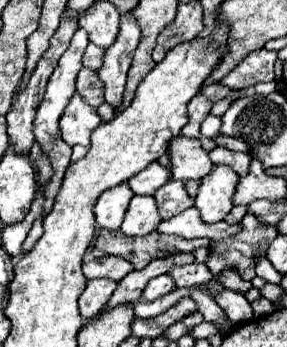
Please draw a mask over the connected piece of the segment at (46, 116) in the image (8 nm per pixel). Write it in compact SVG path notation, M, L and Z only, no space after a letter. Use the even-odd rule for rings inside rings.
M77 30L75 36L73 36L73 40L71 40L71 44L69 44L69 48L67 48L65 54L61 56L61 60L59 60L55 72L53 72L51 78L49 78L47 96L43 98L43 102L41 102L39 108L37 108L33 134L35 134L35 142L41 142L41 146L45 146L45 154L49 154L49 162L53 162L53 178L49 180L49 186L45 186L45 210L41 212L41 218L37 218L37 222L33 222L33 226L31 226L31 230L29 230L29 236L25 238L23 248L21 248L23 254L29 252L29 250L35 246L37 238L41 238L41 234L43 234L43 230L41 230L41 220L45 218L45 214L49 212L49 208L53 208L55 196L57 196L57 192L59 192L59 188L61 188L61 182L63 182L63 174L65 174L65 170L67 170L67 166L69 166L71 146L61 138L61 132L59 132L59 118L61 118L61 114L65 112L65 106L69 104L69 98L75 94L75 78L77 78L77 74L79 74L79 70L81 70L81 58L83 58L83 52L85 52L87 44L89 44L87 32L85 32L85 30Z

